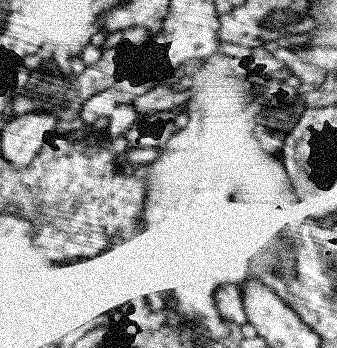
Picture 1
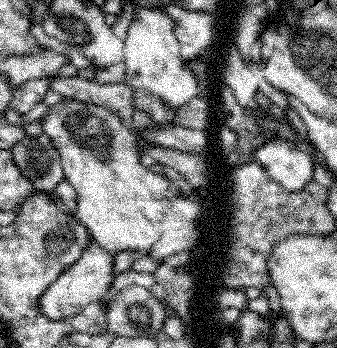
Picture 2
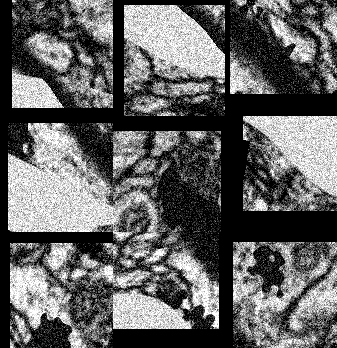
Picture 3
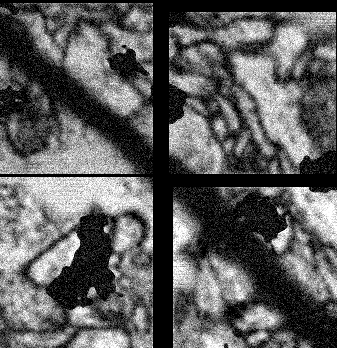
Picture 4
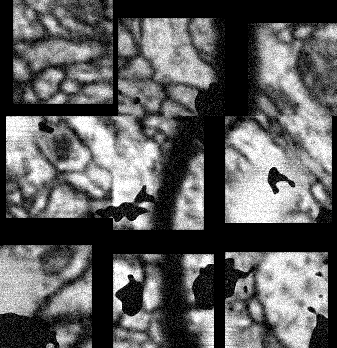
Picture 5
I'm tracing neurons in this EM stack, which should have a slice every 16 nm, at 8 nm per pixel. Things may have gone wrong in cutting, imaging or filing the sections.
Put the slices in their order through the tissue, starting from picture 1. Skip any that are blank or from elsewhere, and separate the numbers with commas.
1, 4, 2, 3, 5

